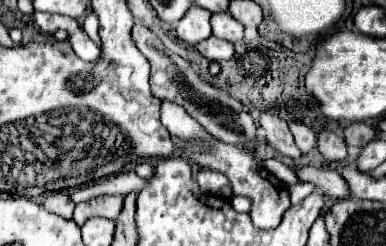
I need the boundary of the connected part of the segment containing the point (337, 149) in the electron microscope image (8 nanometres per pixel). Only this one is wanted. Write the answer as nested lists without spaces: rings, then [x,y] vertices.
[[[324,130],[318,134],[318,150],[328,162],[342,162],[346,158],[344,138],[336,136],[334,132]]]

